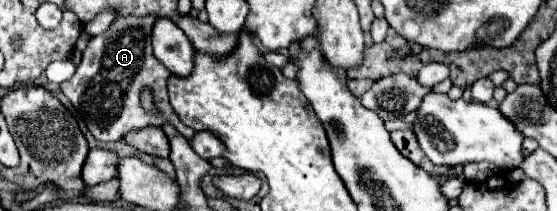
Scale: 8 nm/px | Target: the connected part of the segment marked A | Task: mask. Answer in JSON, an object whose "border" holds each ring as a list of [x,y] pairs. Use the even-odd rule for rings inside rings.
{"border":[[[120,16],[104,34],[88,40],[82,52],[82,64],[76,68],[74,76],[60,84],[60,90],[68,96],[72,106],[84,118],[92,136],[100,142],[118,142],[128,132],[142,130],[148,126],[172,124],[184,138],[192,140],[192,130],[184,126],[168,102],[166,82],[170,78],[168,70],[152,52],[152,26],[156,16]],[[148,88],[156,106],[156,114],[142,108],[140,94]]]}

